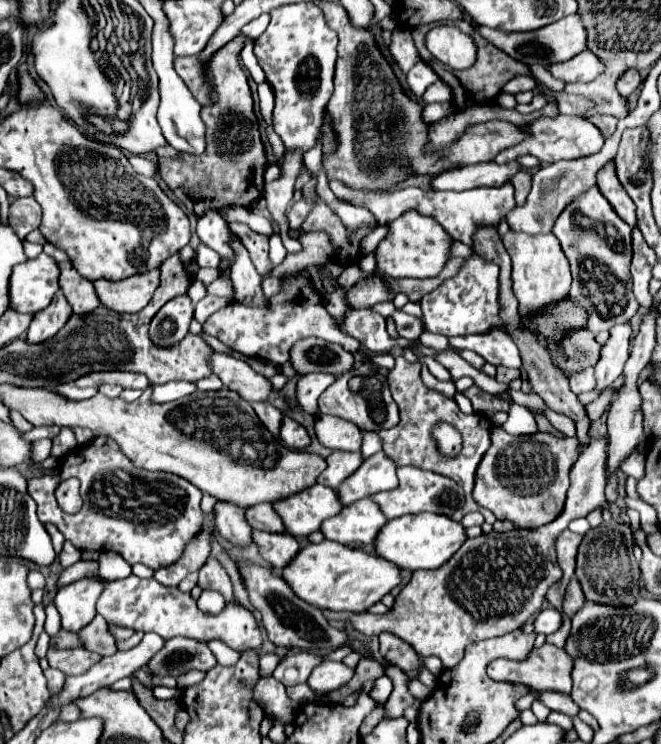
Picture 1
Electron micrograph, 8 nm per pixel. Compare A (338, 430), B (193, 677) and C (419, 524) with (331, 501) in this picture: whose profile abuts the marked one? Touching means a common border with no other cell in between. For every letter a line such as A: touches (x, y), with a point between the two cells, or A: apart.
A: apart
B: apart
C: apart

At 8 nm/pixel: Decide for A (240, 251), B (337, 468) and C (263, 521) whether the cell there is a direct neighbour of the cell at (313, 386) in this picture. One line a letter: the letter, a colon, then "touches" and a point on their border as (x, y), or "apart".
A: apart
B: apart
C: apart

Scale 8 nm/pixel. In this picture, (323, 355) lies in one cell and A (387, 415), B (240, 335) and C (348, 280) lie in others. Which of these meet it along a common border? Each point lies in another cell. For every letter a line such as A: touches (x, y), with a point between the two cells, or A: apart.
A: touches (345, 373)
B: touches (322, 339)
C: apart

